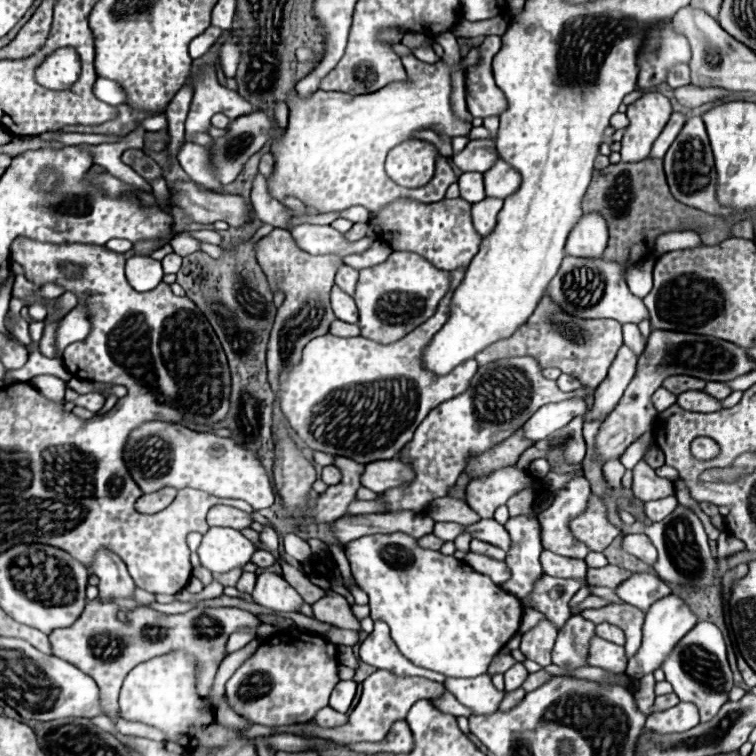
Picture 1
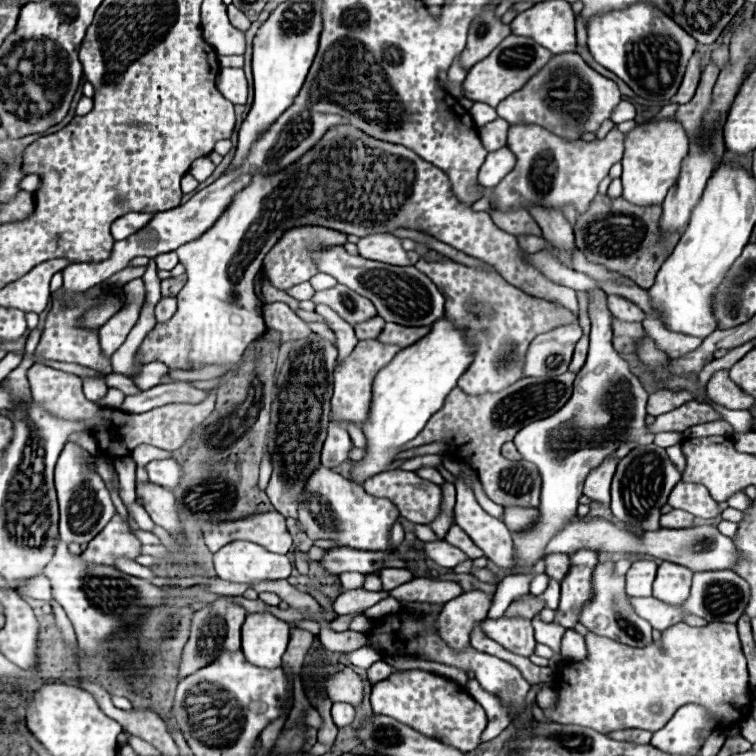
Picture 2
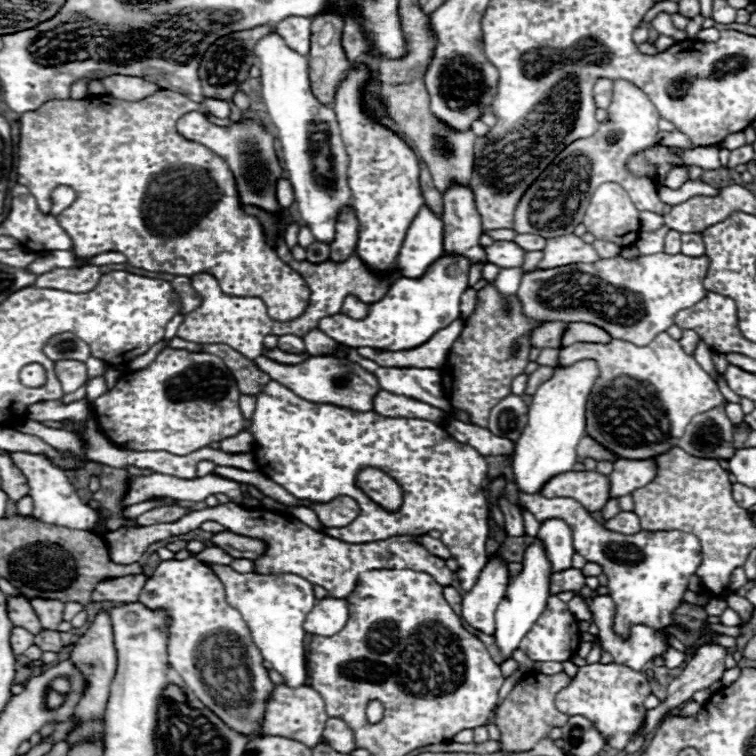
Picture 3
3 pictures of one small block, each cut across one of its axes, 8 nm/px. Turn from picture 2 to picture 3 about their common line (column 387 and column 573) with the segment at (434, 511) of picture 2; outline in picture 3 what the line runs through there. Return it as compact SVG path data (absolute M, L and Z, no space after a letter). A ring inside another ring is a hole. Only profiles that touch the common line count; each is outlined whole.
M566 472L554 476L542 490L546 498L574 498L586 510L602 510L610 500L610 478L598 472Z

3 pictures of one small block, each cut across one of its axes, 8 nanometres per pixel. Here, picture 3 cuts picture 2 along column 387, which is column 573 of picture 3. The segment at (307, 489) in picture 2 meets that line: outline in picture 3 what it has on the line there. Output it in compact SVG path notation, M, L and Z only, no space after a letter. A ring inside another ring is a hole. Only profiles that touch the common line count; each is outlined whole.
M520 494L520 502L528 506L538 522L548 518L564 520L572 530L572 546L576 554L588 562L602 566L608 576L608 590L616 602L616 632L626 636L628 624L644 624L650 628L666 628L674 608L682 602L682 592L702 560L702 548L698 538L690 532L668 530L668 532L640 532L640 534L616 534L596 522L590 512L572 498L544 498Z

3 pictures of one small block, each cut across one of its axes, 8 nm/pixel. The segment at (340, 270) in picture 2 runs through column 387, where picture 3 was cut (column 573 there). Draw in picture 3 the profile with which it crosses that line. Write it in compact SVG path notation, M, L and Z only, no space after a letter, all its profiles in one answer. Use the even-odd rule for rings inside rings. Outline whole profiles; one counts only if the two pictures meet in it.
M650 254L636 260L624 260L622 256L602 258L594 264L572 264L524 274L516 294L524 314L530 318L546 322L590 322L606 330L612 338L646 346L656 334L666 332L674 324L674 316L680 310L690 308L708 294L702 284L706 270L706 256Z

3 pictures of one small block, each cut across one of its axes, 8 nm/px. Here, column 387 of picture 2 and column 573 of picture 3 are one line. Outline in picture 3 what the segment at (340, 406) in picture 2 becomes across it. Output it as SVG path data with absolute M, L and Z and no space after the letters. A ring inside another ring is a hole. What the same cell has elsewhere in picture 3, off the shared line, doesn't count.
M666 332L658 334L648 346L636 346L624 340L612 340L608 344L578 342L572 346L562 346L558 348L556 368L572 366L580 360L594 360L598 366L598 378L586 402L586 434L592 440L600 442L600 446L612 450L616 458L646 460L646 458L668 452L670 448L678 444L678 440L684 434L684 428L690 424L690 420L696 414L712 410L724 400L724 396L718 390L716 380L708 372L704 372L696 364L696 360L682 350L680 342L672 340Z

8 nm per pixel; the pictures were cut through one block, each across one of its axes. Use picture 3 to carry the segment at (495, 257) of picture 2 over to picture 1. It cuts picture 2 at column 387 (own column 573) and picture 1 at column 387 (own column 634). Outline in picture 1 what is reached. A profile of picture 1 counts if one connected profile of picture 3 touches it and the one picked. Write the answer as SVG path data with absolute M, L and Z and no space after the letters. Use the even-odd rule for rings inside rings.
M402 56L406 72L410 76L408 82L394 82L374 94L364 94L364 96L352 96L352 94L342 94L342 92L324 92L318 90L312 98L302 100L298 98L296 92L288 96L288 108L290 108L290 122L288 130L282 138L280 144L272 146L276 166L274 174L268 180L268 190L276 200L282 200L284 196L296 196L304 200L308 206L314 206L322 212L336 212L336 210L346 210L350 206L364 206L370 212L382 210L382 206L388 206L392 200L398 198L416 198L416 202L422 204L432 204L444 198L446 188L458 180L454 174L452 166L448 164L446 158L436 160L436 174L426 184L424 188L402 188L394 182L384 172L384 158L386 154L400 142L406 142L412 138L414 130L438 130L446 132L452 136L466 136L470 132L470 124L458 122L450 110L450 66L444 62L436 64L424 64L418 58Z

